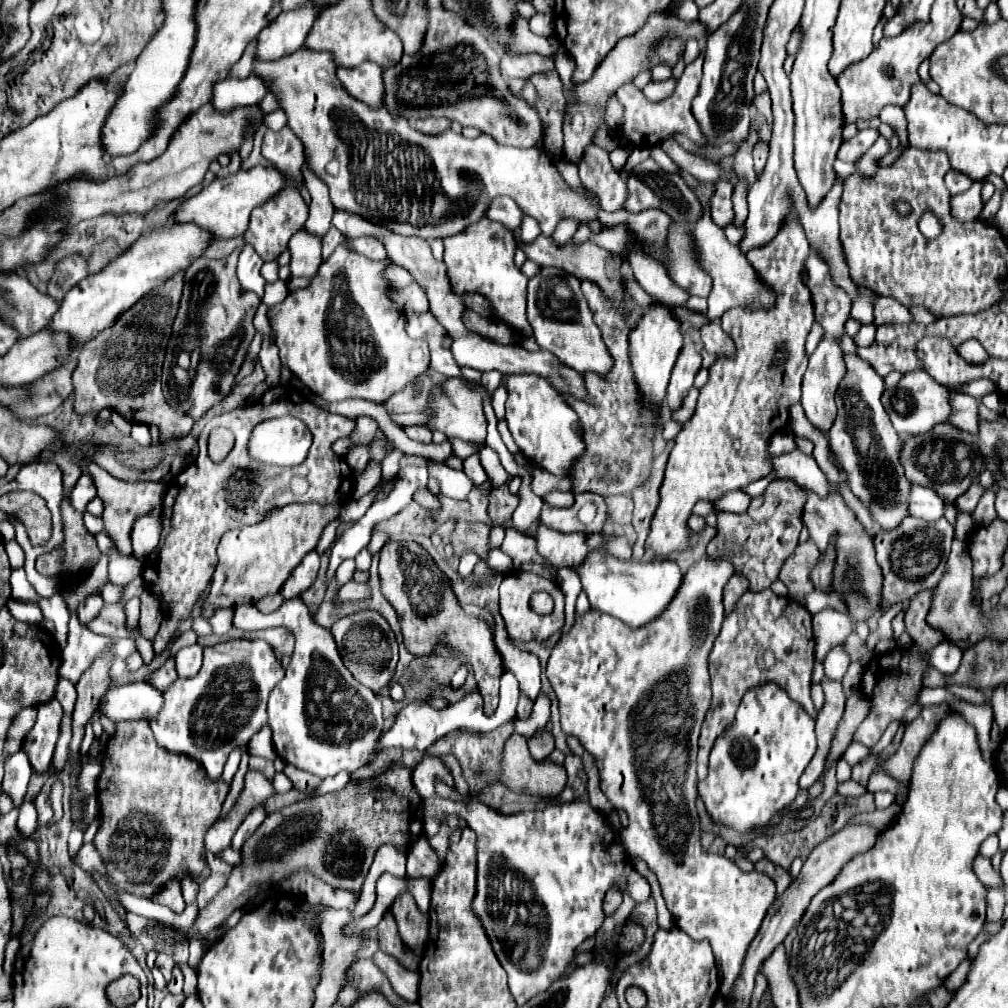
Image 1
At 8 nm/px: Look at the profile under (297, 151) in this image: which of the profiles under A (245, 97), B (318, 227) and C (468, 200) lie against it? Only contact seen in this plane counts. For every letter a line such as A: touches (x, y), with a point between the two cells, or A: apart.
A: apart
B: touches (301, 171)
C: touches (297, 138)

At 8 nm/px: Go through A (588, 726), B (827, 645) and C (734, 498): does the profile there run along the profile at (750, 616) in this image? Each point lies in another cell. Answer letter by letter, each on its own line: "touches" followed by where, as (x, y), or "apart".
A: touches (698, 739)
B: touches (813, 638)
C: apart

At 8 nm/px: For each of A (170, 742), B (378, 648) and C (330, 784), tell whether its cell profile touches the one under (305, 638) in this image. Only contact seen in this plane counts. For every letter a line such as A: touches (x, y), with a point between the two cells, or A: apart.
A: touches (269, 695)
B: touches (347, 667)
C: touches (337, 774)

